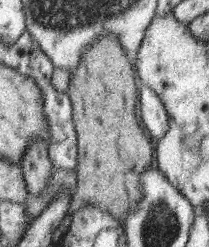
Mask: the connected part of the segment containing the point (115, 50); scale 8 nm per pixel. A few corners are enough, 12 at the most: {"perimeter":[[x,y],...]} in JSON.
{"perimeter":[[116,35],[71,72],[84,204],[119,223],[143,198],[152,147]]}

